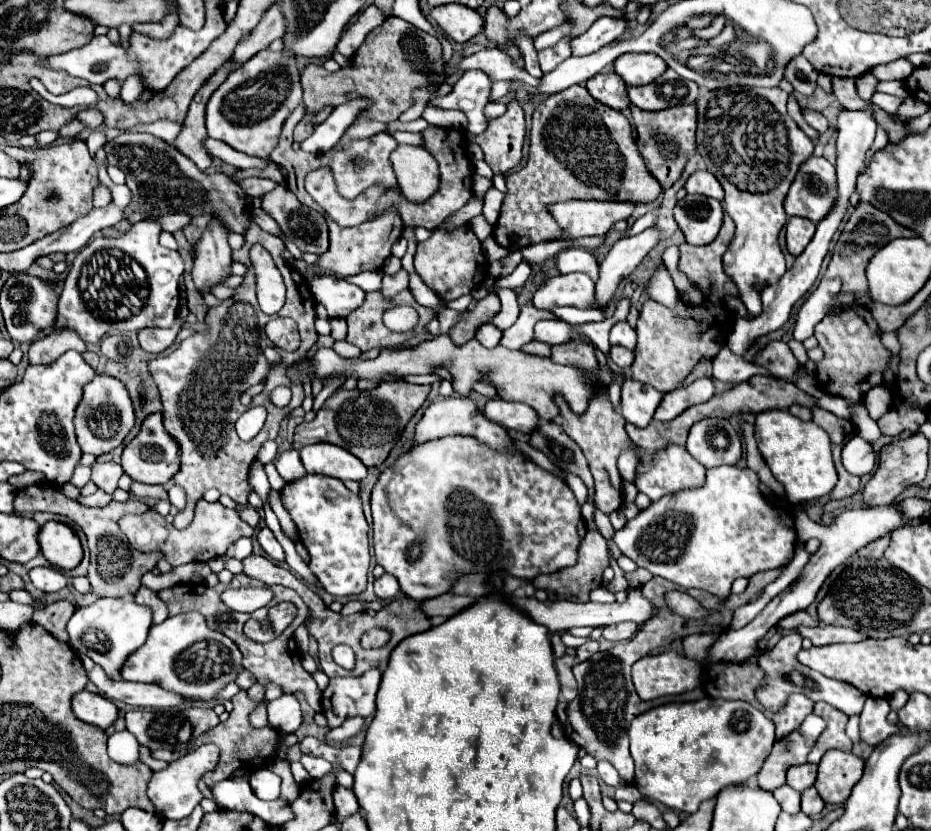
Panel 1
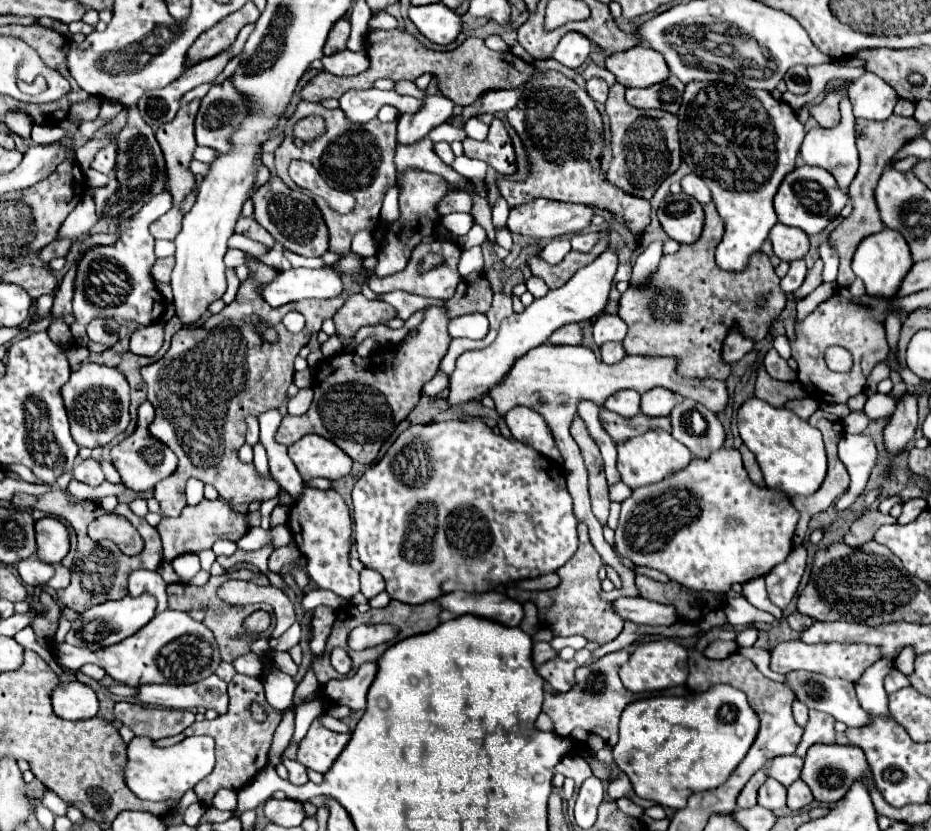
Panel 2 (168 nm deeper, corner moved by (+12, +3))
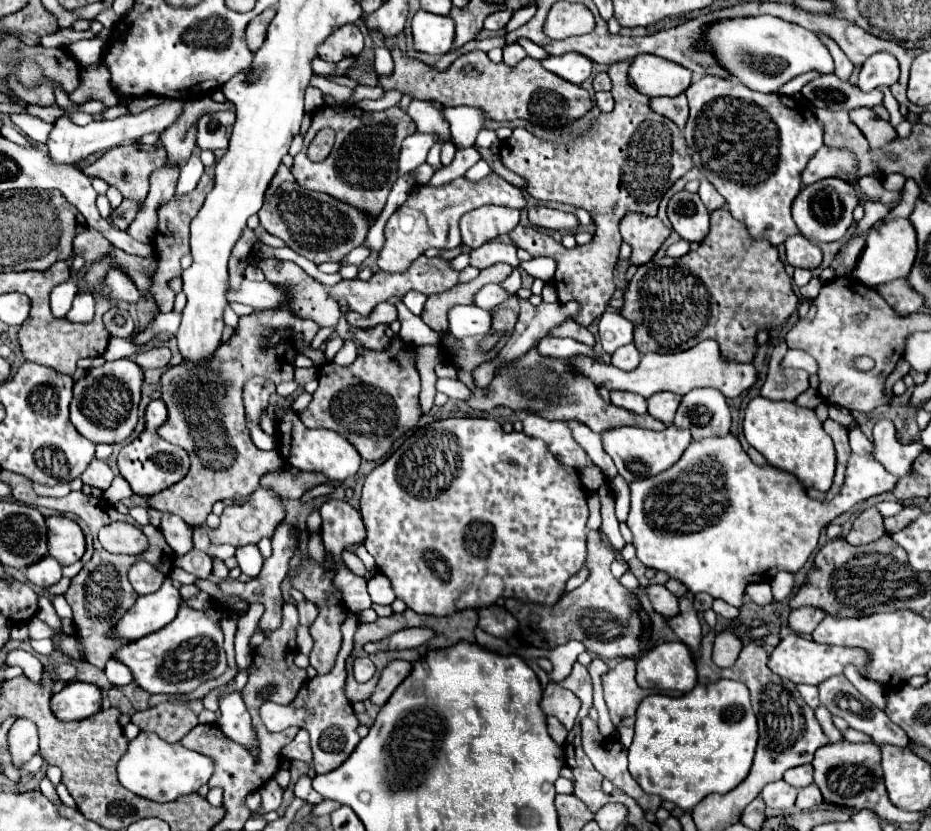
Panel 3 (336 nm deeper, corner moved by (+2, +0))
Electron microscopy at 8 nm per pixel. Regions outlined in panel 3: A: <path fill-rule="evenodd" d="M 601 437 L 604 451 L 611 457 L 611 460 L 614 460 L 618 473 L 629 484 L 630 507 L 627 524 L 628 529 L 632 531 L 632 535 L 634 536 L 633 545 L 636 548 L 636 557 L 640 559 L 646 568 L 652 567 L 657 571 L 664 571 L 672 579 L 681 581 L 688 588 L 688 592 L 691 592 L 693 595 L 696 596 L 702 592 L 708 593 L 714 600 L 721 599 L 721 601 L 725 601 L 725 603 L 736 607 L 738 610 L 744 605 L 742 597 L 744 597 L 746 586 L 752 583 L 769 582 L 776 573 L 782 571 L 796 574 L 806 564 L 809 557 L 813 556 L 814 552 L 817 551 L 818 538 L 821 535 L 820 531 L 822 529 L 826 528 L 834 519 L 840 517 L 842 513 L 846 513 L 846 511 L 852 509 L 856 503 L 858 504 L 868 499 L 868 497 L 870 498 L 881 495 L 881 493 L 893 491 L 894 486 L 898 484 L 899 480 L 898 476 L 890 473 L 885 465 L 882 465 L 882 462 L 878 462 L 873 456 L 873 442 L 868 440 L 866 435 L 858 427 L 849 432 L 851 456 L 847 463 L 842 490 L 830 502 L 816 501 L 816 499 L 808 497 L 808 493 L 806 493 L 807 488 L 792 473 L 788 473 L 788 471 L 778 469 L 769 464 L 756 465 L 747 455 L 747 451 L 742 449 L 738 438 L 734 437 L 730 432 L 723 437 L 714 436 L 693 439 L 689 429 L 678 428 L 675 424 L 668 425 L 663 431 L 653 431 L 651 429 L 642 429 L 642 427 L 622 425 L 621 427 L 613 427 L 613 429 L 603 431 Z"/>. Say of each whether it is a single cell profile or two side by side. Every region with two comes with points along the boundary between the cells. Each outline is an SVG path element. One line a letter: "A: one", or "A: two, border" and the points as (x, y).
A: two, border (692, 438), (681, 456), (664, 471), (628, 483)

